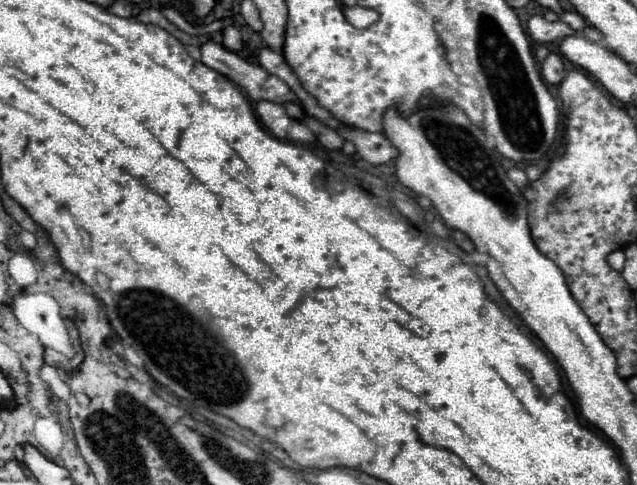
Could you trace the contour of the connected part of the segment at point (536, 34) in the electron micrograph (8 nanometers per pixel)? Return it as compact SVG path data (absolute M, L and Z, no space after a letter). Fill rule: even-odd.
M531 16L527 22L527 32L535 42L541 42L541 44L563 40L565 36L575 34L575 30L571 26L567 26L563 20L547 22L543 16Z

